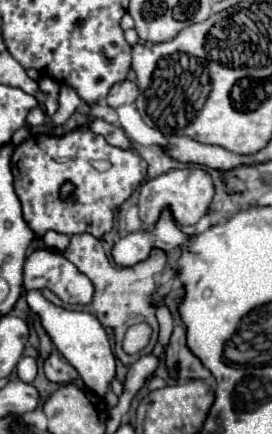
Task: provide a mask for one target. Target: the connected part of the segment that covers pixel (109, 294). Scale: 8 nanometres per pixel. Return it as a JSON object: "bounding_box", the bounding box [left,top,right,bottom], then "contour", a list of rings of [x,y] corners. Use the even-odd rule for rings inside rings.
{"bounding_box":[63,233,167,367],"contour":[[[79,233],[79,235],[71,235],[71,243],[69,247],[63,251],[63,255],[67,259],[75,259],[75,265],[77,269],[85,269],[85,275],[91,279],[93,287],[95,287],[95,293],[93,293],[93,301],[89,305],[75,305],[75,307],[69,307],[69,309],[75,309],[75,311],[89,311],[93,313],[99,323],[103,327],[111,327],[113,329],[113,335],[115,335],[115,355],[117,359],[129,367],[133,365],[139,357],[151,353],[153,345],[157,343],[157,319],[155,319],[155,307],[149,305],[149,297],[153,295],[155,291],[155,283],[153,283],[153,275],[163,271],[163,265],[167,263],[167,255],[161,253],[161,251],[153,251],[149,259],[133,265],[133,267],[123,267],[123,269],[117,269],[109,263],[103,247],[101,247],[101,239],[93,237],[91,233]],[[137,323],[149,323],[151,329],[153,329],[153,335],[151,335],[151,341],[149,345],[139,351],[137,355],[127,355],[121,347],[121,341],[123,341],[123,335],[125,331],[131,327],[131,325],[137,325]]]}

